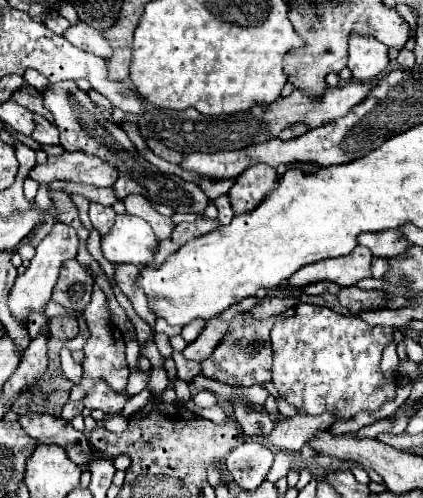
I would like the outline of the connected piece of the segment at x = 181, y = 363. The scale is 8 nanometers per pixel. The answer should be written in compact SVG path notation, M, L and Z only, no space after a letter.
M174 352L172 354L174 362L176 362L176 370L178 370L178 376L186 382L190 382L196 374L200 374L200 362L194 362L194 360L188 360L182 356L182 352Z

